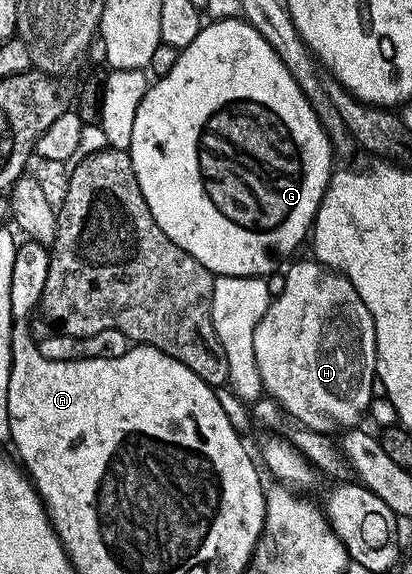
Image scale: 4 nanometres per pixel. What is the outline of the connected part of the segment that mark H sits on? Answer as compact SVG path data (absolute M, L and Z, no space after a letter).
M317 259L309 260L295 260L295 265L285 270L284 291L271 300L255 328L256 364L262 388L281 408L283 405L296 420L302 421L298 423L311 430L325 430L326 421L335 421L341 427L354 427L369 407L374 389L376 393L374 320L368 307L364 307L364 299L360 299L356 287L352 287L344 274Z

